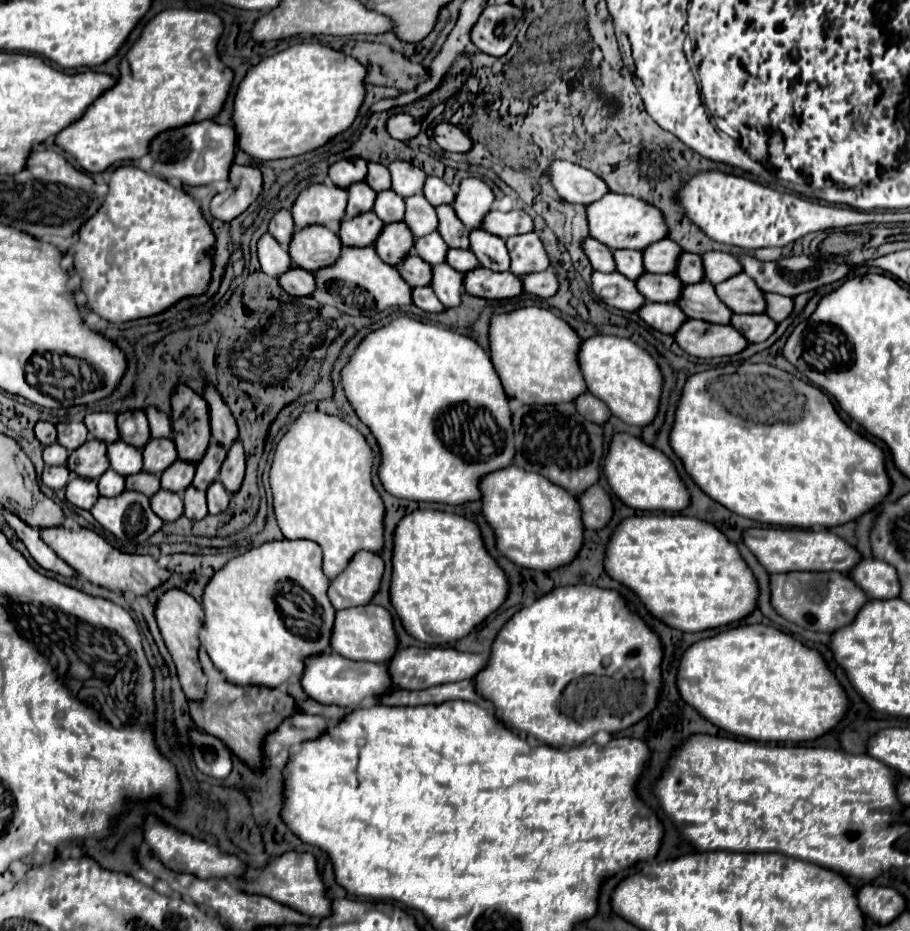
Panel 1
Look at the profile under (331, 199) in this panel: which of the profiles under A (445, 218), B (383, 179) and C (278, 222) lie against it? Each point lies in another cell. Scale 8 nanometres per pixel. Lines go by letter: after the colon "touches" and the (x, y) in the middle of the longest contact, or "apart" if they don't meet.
A: apart
B: apart
C: touches (292, 218)

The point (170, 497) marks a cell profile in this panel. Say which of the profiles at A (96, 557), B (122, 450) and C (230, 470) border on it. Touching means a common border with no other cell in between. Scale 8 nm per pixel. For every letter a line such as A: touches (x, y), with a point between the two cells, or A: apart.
A: apart
B: apart
C: apart

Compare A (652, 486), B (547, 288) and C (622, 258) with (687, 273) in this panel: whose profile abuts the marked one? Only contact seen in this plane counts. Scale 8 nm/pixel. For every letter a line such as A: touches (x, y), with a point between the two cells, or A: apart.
A: apart
B: apart
C: apart

